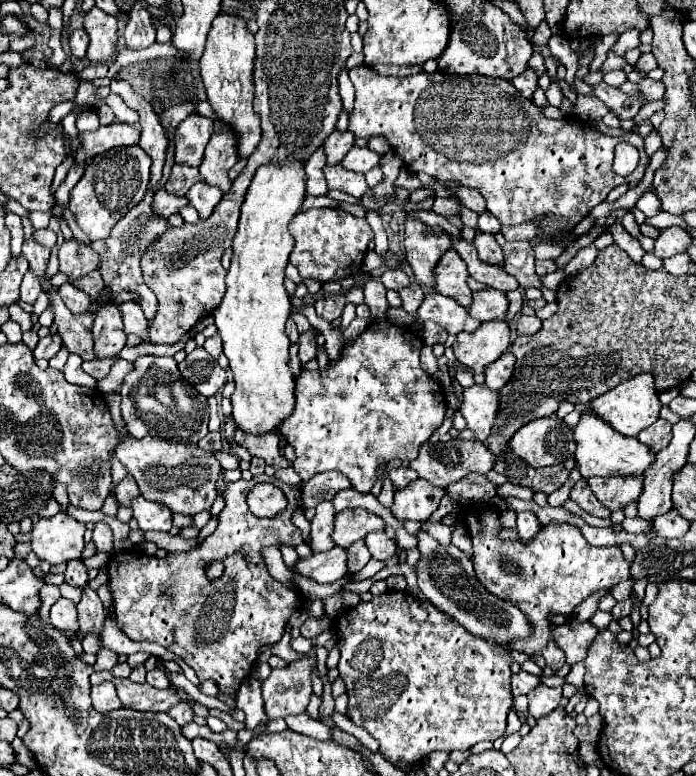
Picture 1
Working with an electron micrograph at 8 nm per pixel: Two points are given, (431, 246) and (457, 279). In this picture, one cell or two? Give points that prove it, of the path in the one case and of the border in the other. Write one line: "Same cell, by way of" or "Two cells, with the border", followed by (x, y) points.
Two cells, with the border (434, 290), (436, 283), (435, 267), (437, 266), (437, 263), (439, 263), (440, 258), (443, 257), (443, 255), (451, 248)

